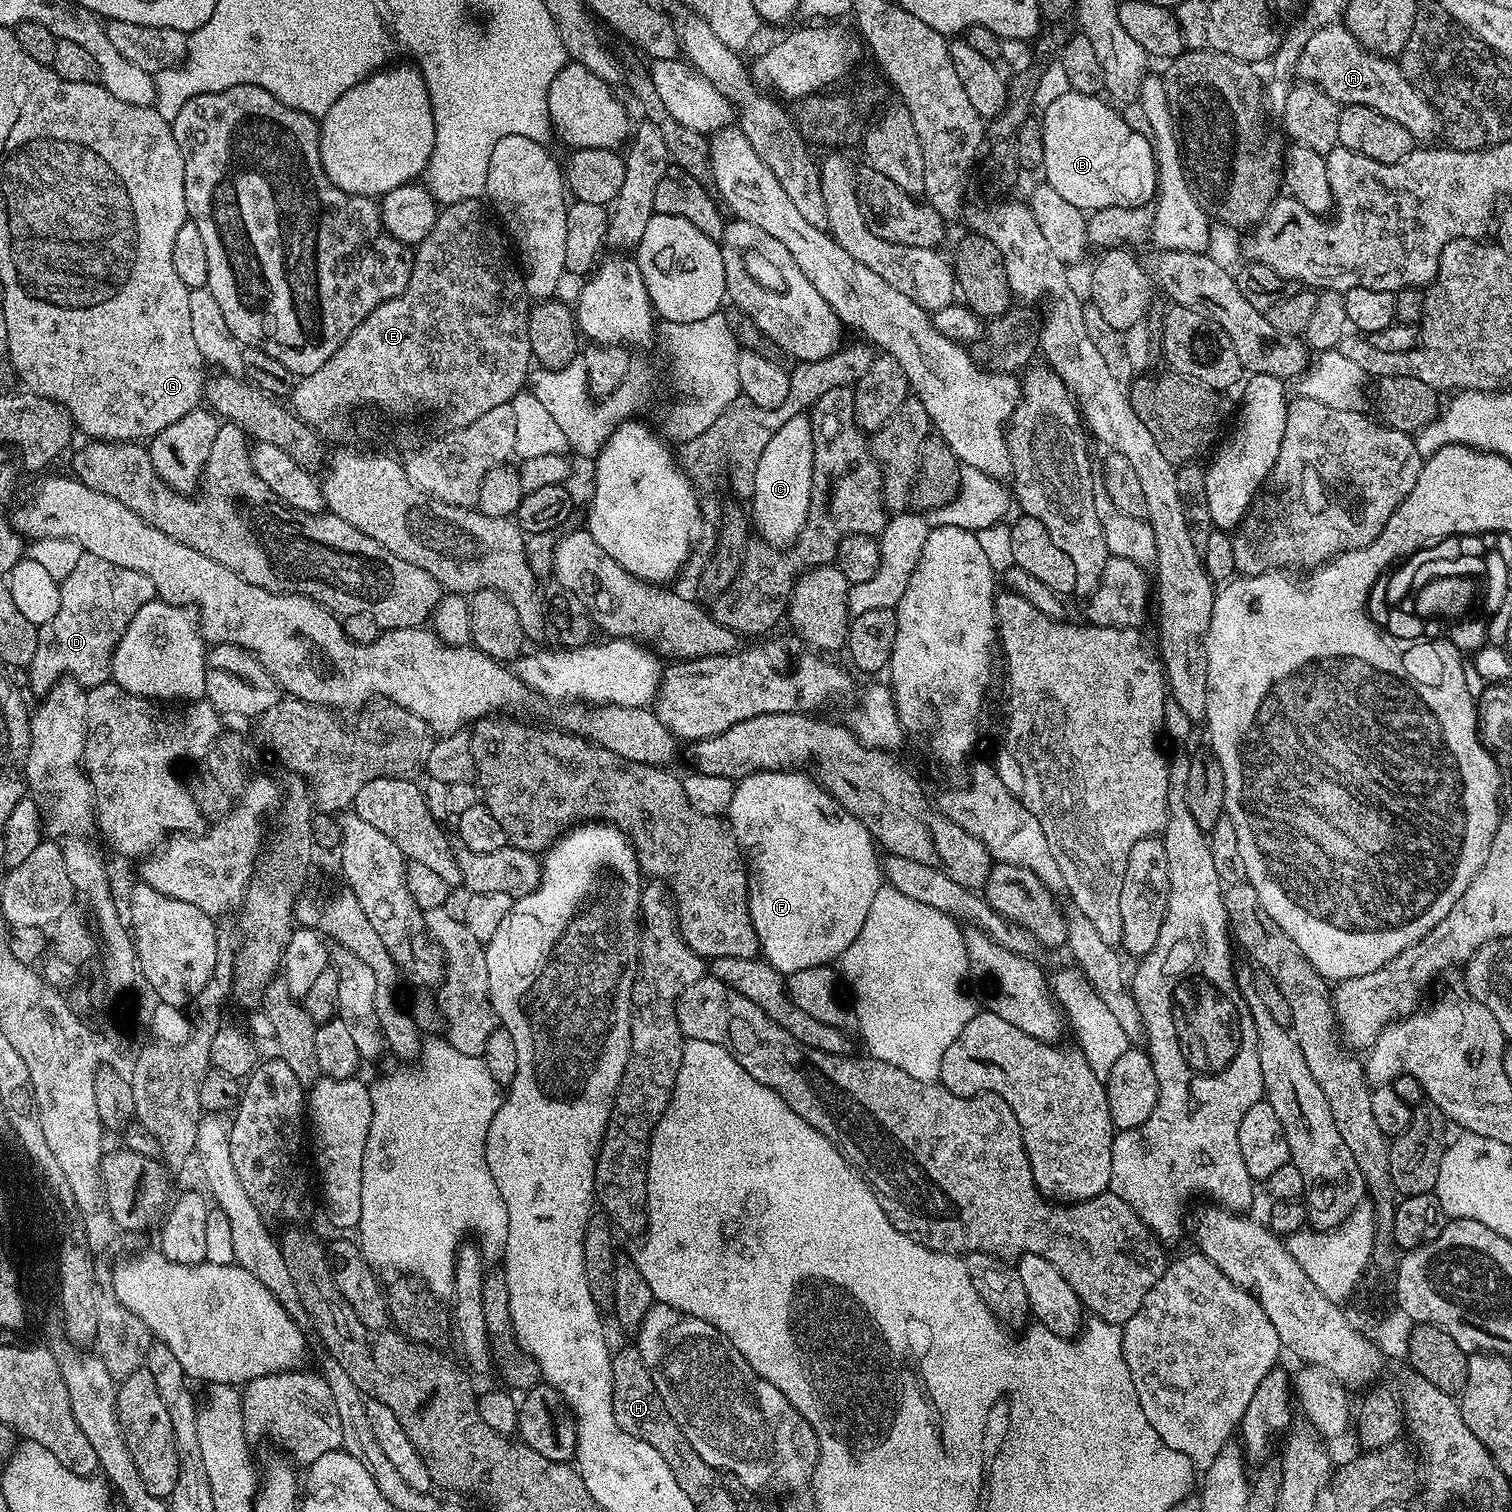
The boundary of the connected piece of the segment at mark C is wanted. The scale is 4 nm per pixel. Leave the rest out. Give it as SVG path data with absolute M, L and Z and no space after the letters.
M804 414L786 421L778 431L772 433L770 442L760 449L758 470L752 479L754 492L750 501L750 524L754 532L756 527L757 534L766 543L787 549L799 539L810 510L813 462L812 421Z

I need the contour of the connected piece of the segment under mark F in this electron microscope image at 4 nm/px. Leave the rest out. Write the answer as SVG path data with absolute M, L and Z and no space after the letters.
M781 770L778 772L755 772L744 777L737 783L734 790L734 802L730 802L730 810L726 817L727 823L736 836L736 841L741 846L743 855L746 857L747 867L752 871L748 908L752 924L755 926L756 936L760 939L763 959L785 974L806 970L810 966L828 964L835 956L836 959L843 957L850 942L854 942L854 938L858 938L858 930L862 930L862 922L866 922L866 914L870 914L870 902L874 902L874 894L878 894L878 890L882 887L882 864L878 856L876 860L878 848L874 843L872 833L857 816L850 814L825 788L820 787L811 775L808 777L803 776L804 774L800 770Z

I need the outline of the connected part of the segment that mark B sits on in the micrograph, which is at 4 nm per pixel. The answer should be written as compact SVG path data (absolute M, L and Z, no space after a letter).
M1068 91L1042 112L1043 146L1046 151L1042 172L1046 174L1045 181L1066 202L1073 203L1083 212L1151 203L1156 193L1155 149L1151 139L1142 135L1132 124L1131 127L1115 107L1112 109L1102 101L1101 97Z

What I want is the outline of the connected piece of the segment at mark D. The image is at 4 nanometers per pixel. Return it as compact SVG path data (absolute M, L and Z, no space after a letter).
M84 552L74 565L74 570L60 584L60 605L58 614L50 618L50 622L39 625L38 650L34 650L34 658L29 662L26 675L28 684L39 694L47 694L53 684L61 678L76 680L85 689L99 684L107 684L110 680L110 665L114 645L124 631L130 626L132 619L142 610L142 606L157 599L156 587L146 574L138 570L130 570L121 564L106 562L106 558L98 558L94 554Z

